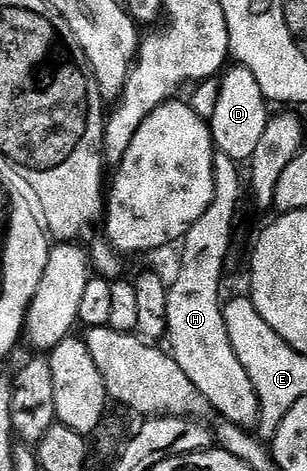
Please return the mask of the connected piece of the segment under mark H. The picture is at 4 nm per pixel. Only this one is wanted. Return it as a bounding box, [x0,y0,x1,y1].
[166,151,259,429]

